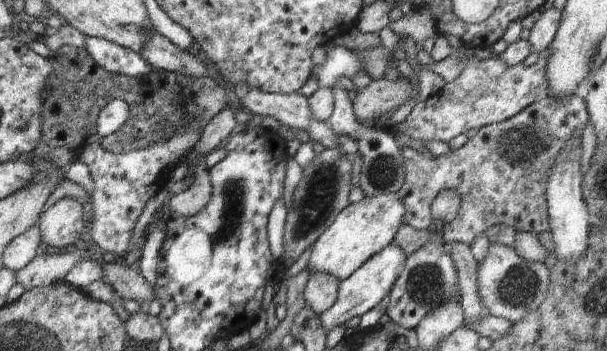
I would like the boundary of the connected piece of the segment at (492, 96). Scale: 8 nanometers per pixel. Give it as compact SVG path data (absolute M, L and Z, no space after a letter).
M466 46L469 57L466 68L452 82L446 83L439 91L424 101L417 100L413 110L403 122L396 124L393 133L404 133L421 142L438 140L447 143L468 129L480 129L490 124L497 124L520 113L526 106L532 105L546 97L547 81L545 67L549 51L540 52L537 63L525 66L523 63L510 67L501 61L501 57L493 57L475 61L472 49Z

